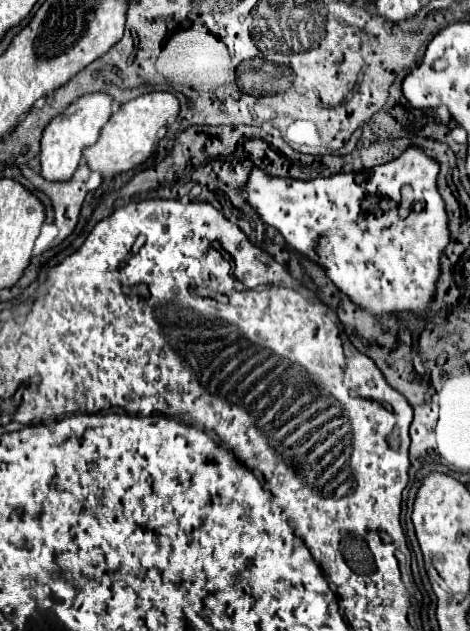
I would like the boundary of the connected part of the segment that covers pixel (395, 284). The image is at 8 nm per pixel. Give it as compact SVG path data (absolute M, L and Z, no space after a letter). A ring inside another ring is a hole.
M408 147L398 159L370 169L370 177L360 183L354 173L300 181L274 177L254 167L244 191L248 205L266 227L276 227L298 253L320 259L327 276L356 307L384 317L402 311L426 313L432 307L440 275L440 256L450 243L445 202L438 193L438 173L440 163L434 157L420 147ZM404 185L414 189L416 201L426 203L426 211L400 219L396 207L388 211L382 211L380 205L362 209L362 201L368 195L388 197L400 203L400 189ZM340 217L354 219L344 219L336 225Z

